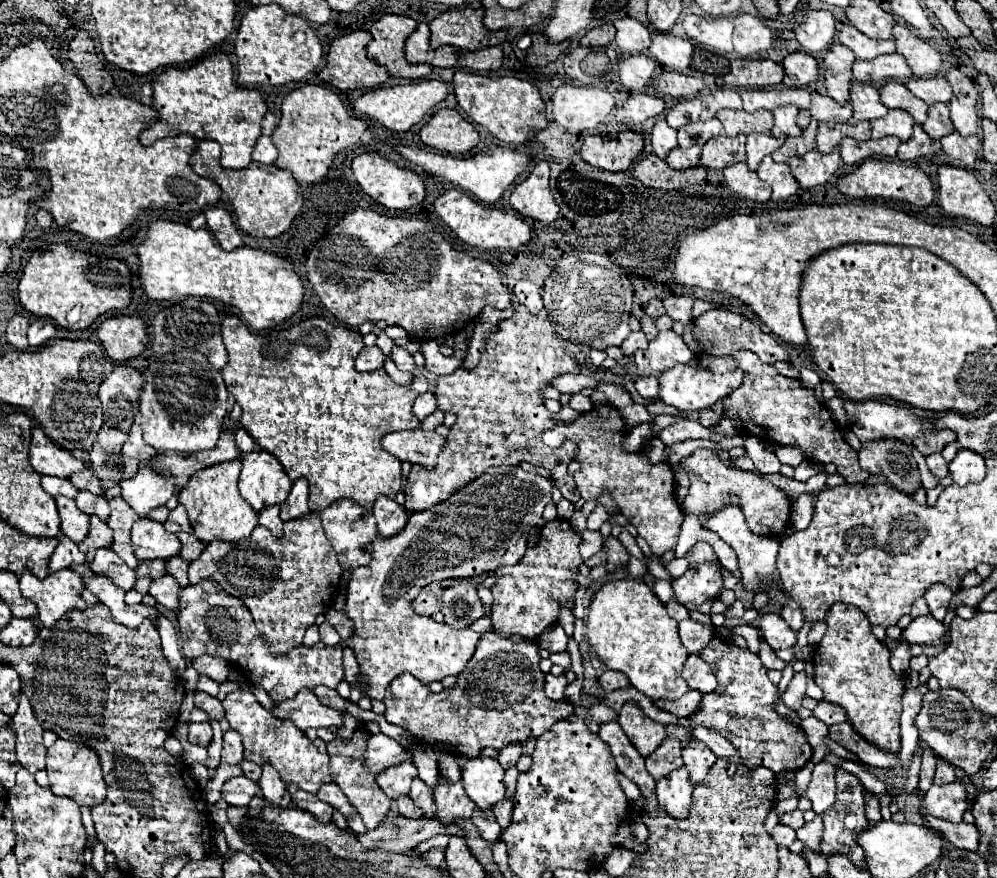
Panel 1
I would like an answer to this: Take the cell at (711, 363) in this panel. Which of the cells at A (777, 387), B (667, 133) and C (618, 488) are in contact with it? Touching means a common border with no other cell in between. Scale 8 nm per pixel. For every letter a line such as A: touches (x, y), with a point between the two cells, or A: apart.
A: touches (739, 368)
B: apart
C: apart

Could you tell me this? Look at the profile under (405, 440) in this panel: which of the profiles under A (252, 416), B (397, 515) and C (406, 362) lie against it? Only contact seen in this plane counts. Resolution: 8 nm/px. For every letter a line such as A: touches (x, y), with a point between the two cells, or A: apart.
A: touches (392, 432)
B: apart
C: apart

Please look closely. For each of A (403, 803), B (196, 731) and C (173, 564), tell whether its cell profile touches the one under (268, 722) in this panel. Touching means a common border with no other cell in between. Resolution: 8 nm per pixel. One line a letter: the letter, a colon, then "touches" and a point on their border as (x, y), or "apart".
A: apart
B: apart
C: apart

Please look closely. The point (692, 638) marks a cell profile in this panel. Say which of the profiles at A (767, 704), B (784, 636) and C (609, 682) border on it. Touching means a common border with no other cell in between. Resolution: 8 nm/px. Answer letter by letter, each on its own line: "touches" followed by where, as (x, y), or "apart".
A: touches (707, 644)
B: apart
C: apart

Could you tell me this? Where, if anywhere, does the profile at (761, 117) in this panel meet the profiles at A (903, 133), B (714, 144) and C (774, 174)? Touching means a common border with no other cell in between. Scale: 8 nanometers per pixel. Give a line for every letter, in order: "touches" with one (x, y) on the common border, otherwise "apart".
A: apart
B: touches (730, 135)
C: apart

